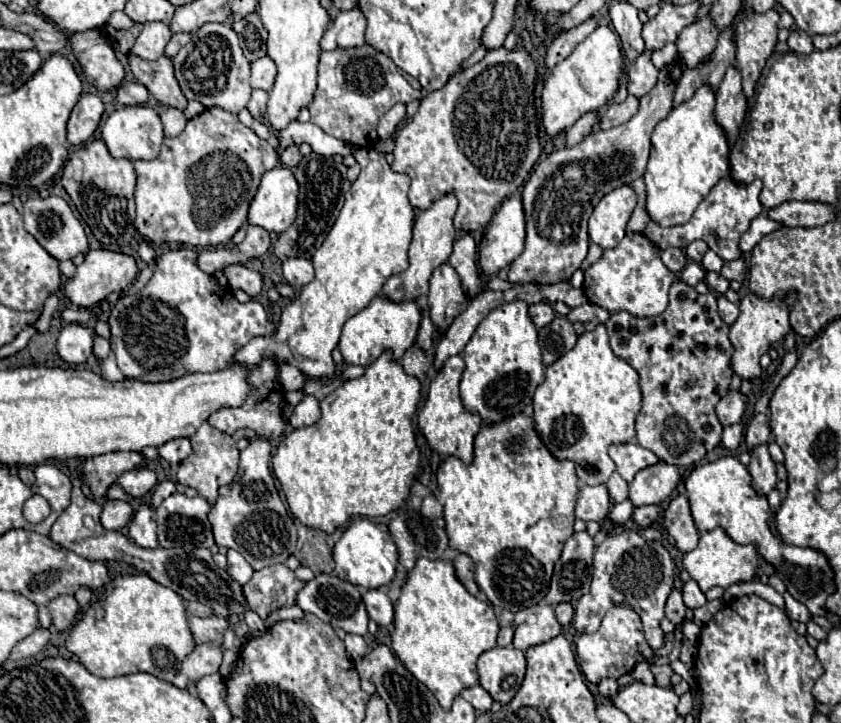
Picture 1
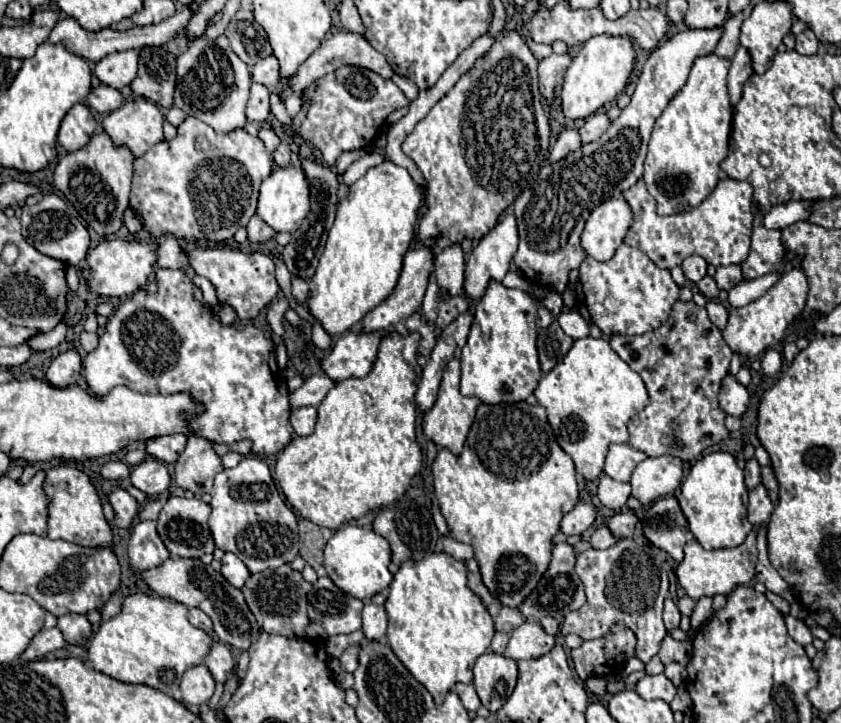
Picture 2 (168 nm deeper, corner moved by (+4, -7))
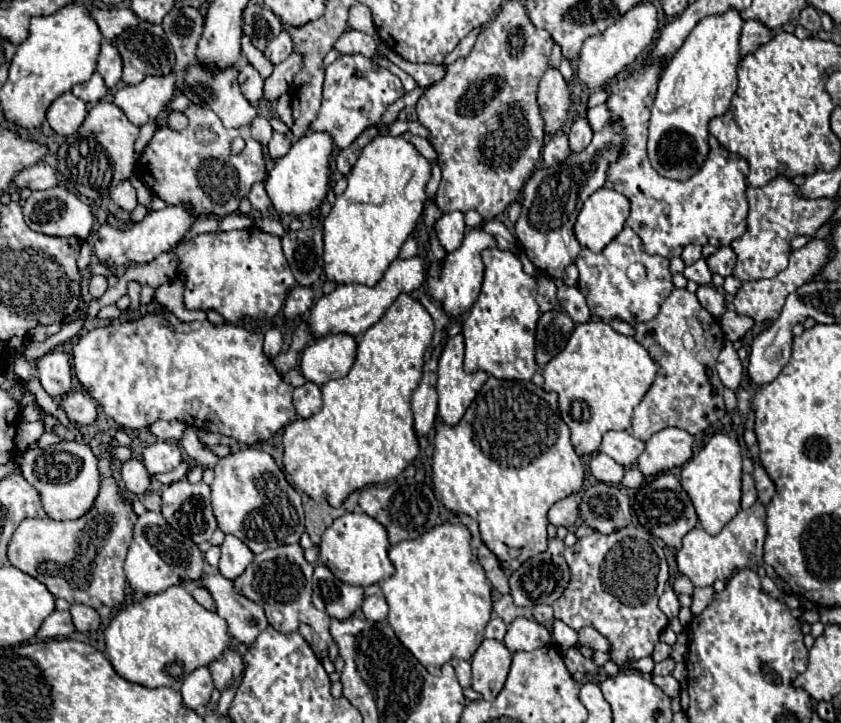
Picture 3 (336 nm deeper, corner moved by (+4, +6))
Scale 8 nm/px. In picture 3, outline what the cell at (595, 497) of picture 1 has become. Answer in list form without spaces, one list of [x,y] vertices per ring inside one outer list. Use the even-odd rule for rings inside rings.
[[[571,495],[565,497],[561,501],[557,501],[551,509],[549,509],[549,523],[553,525],[565,525],[565,527],[573,527],[579,519],[579,501]]]

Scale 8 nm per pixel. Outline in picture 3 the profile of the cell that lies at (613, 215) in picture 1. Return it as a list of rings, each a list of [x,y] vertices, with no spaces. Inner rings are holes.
[[[601,187],[585,201],[577,217],[577,241],[595,253],[601,251],[613,237],[621,233],[629,209],[631,205],[627,197],[613,189]]]

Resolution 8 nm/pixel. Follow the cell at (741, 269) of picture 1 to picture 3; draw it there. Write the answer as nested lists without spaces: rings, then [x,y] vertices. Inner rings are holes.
[[[721,247],[721,249],[717,249],[715,255],[711,255],[707,259],[707,265],[709,265],[711,273],[717,273],[721,277],[729,277],[729,275],[733,275],[735,265],[737,265],[735,251],[731,247]]]

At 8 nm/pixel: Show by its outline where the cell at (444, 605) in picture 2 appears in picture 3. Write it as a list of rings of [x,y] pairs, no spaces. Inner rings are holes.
[[[441,523],[413,541],[401,541],[389,549],[389,559],[395,567],[395,573],[379,583],[389,605],[389,625],[393,627],[399,641],[431,675],[439,675],[441,667],[455,657],[469,661],[481,645],[483,629],[491,619],[491,583],[477,563],[469,541],[469,529],[465,525],[451,523]]]

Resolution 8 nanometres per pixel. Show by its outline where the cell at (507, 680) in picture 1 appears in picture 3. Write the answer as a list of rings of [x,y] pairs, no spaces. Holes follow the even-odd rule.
[[[485,639],[475,651],[471,667],[473,689],[481,693],[485,701],[493,701],[505,685],[511,667],[511,651],[495,639]]]

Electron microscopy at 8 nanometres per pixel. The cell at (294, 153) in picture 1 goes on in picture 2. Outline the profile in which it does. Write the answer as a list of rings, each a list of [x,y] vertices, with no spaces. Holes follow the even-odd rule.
[[[281,142],[277,146],[277,150],[273,152],[273,160],[277,166],[289,166],[289,156],[291,156],[291,150],[289,150],[287,142]]]

